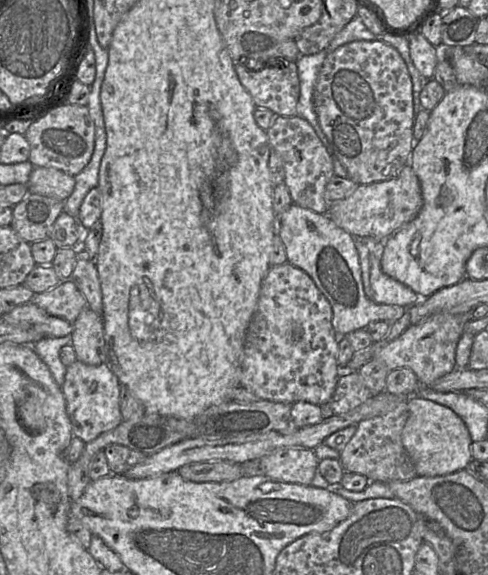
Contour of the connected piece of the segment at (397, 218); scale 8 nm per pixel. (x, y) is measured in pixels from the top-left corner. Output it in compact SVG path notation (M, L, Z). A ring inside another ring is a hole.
M410 165L398 176L381 182L358 185L347 198L330 203L327 216L355 239L384 242L410 223L422 208L423 199L419 179Z

